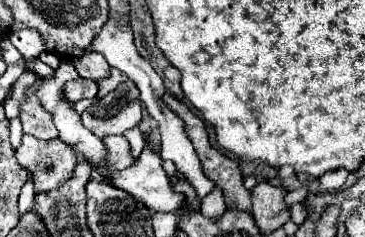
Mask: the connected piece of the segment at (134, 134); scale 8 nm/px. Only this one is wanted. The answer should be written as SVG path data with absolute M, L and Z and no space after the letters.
M138 126L126 130L126 140L128 140L130 146L132 146L132 154L134 154L134 158L138 158L140 152L142 152L142 148L144 148L144 138L142 138Z

